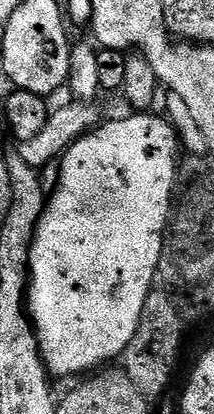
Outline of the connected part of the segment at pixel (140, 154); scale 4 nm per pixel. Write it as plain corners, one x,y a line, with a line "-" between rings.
133,112
129,115
131,115
130,118
125,118
122,122
109,122
106,126
101,127
98,125
92,132
78,138
65,151
59,162
59,167
61,166
61,179
57,182
57,191
54,194
52,191
51,197
48,199
45,207
45,214
39,220
37,231
33,233
33,247
29,252
27,309
33,329
36,331
37,345
41,347
41,359
45,362
46,371
54,379
69,378
72,374
85,376
109,364
104,364
104,362
109,362
112,358
120,359
124,355
127,344
131,344
131,340
137,331
133,327
133,322
129,322
129,318
81,318
81,298
85,298
85,294
105,294
105,290
109,290
109,286
113,286
113,274
109,274
109,270
113,270
113,258
105,258
105,254
109,254
109,250
117,250
117,246
113,246
113,226
157,226
157,230
167,230
171,221
171,207
175,202
175,183
179,169
177,134
163,119
152,118
149,112

